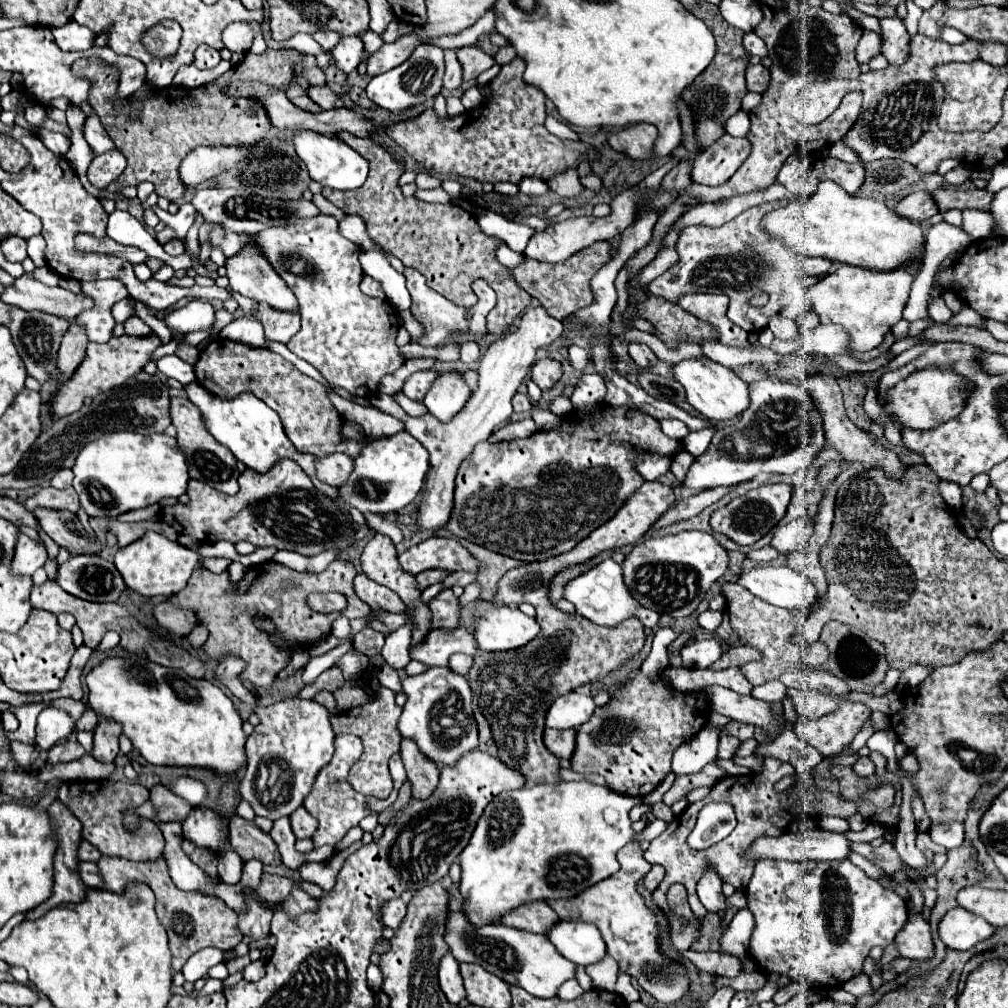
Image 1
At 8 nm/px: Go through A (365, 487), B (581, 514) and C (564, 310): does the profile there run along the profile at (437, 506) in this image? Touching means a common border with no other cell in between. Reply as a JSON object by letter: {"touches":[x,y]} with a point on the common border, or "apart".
{"A":{"touches":[423,448]},"B":{"touches":[455,479]},"C":{"touches":[549,314]}}

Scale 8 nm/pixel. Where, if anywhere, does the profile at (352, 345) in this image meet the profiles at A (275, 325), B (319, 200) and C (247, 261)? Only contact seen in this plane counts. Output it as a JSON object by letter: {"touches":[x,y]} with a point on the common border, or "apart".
{"A":{"touches":[298,328]},"B":{"touches":[331,216]},"C":{"touches":[273,270]}}

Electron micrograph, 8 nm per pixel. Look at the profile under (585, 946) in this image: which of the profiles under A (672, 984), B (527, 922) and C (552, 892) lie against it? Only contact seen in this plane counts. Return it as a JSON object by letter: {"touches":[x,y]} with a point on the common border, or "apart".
{"A":{"touches":[594,925]},"B":{"touches":[552,926]},"C":"apart"}

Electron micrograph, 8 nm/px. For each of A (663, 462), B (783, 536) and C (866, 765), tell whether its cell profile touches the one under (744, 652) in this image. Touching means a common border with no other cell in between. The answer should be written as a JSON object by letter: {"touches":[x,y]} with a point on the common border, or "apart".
{"A":"apart","B":"apart","C":"apart"}

